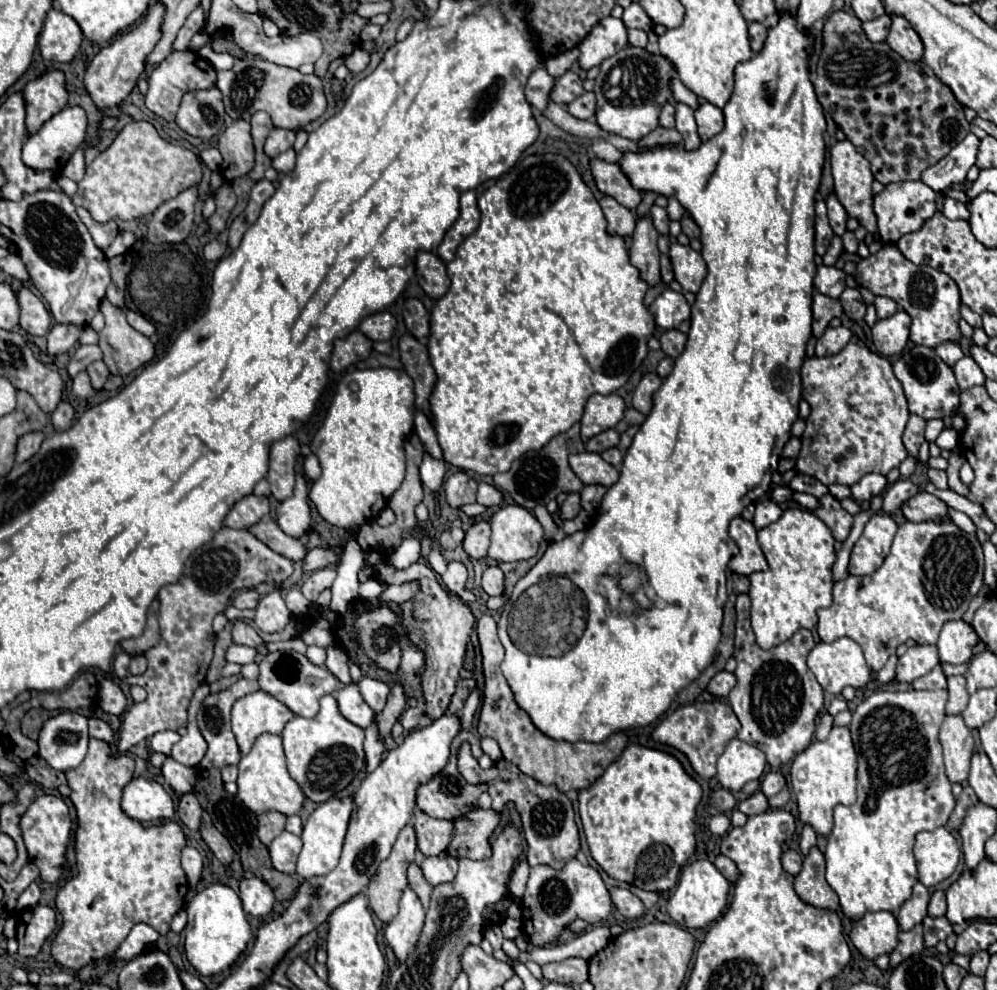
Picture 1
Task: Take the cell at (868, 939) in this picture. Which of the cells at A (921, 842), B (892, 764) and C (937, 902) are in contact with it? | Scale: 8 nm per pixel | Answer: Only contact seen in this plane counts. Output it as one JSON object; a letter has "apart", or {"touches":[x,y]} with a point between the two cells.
{"A":"apart","B":{"touches":[875,911]},"C":"apart"}

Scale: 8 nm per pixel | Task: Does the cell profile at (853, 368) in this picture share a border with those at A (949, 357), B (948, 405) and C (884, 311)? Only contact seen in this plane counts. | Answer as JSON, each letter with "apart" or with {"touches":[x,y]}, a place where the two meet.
{"A":"apart","B":{"touches":[902,387]},"C":"apart"}

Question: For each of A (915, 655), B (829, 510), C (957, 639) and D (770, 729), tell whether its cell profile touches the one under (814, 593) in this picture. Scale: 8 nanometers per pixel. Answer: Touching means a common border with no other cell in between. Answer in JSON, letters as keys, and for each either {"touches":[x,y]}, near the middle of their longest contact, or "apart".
{"A":"apart","B":{"touches":[826,526]},"C":"apart","D":{"touches":[754,633]}}

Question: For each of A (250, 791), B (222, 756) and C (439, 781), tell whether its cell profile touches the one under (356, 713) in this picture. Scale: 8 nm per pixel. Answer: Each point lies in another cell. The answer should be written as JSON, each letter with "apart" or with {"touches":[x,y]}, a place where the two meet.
{"A":"apart","B":"apart","C":"apart"}

